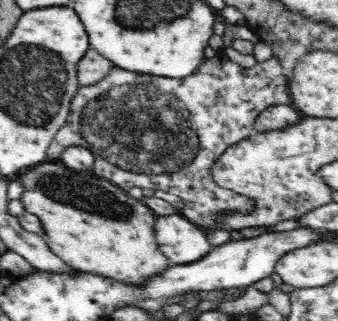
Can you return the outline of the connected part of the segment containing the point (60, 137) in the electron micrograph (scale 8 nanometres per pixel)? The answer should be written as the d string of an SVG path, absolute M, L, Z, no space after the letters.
M222 51L215 59L203 60L193 76L182 79L155 80L155 76L139 76L123 68L111 68L99 82L80 86L75 91L63 126L48 144L47 160L57 161L67 146L89 148L95 154L91 171L96 176L110 180L123 190L138 186L179 196L182 200L180 213L184 217L206 231L215 231L221 228L223 216L253 212L255 201L243 193L221 187L213 179L211 168L227 148L255 133L254 122L265 108L292 104L289 79L274 56L250 68L243 68Z

